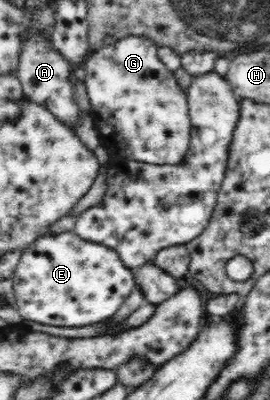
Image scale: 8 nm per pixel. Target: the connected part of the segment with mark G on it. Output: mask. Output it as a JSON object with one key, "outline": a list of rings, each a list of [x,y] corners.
{"outline":[[[125,36],[117,43],[92,51],[83,66],[86,69],[84,84],[91,104],[90,111],[97,123],[109,125],[111,135],[103,137],[103,145],[111,153],[129,160],[165,165],[181,163],[190,146],[191,122],[186,90],[181,89],[173,71],[169,71],[158,58],[159,46],[143,36]]]}

